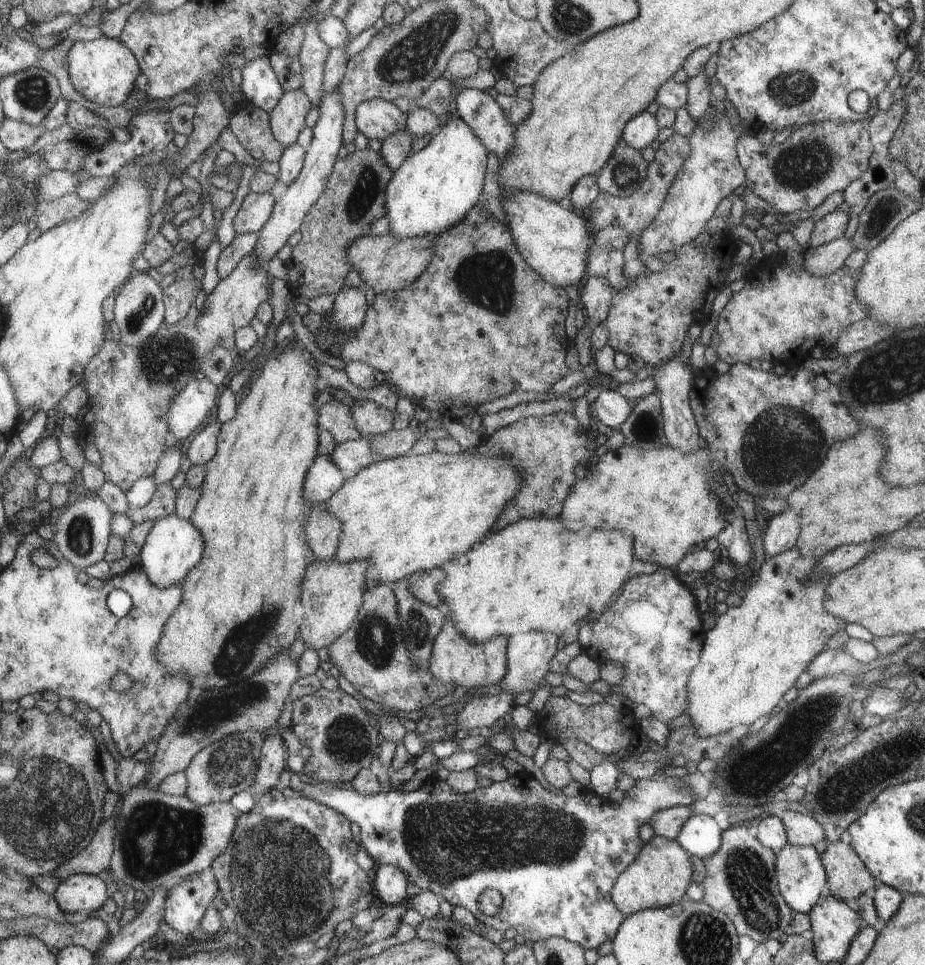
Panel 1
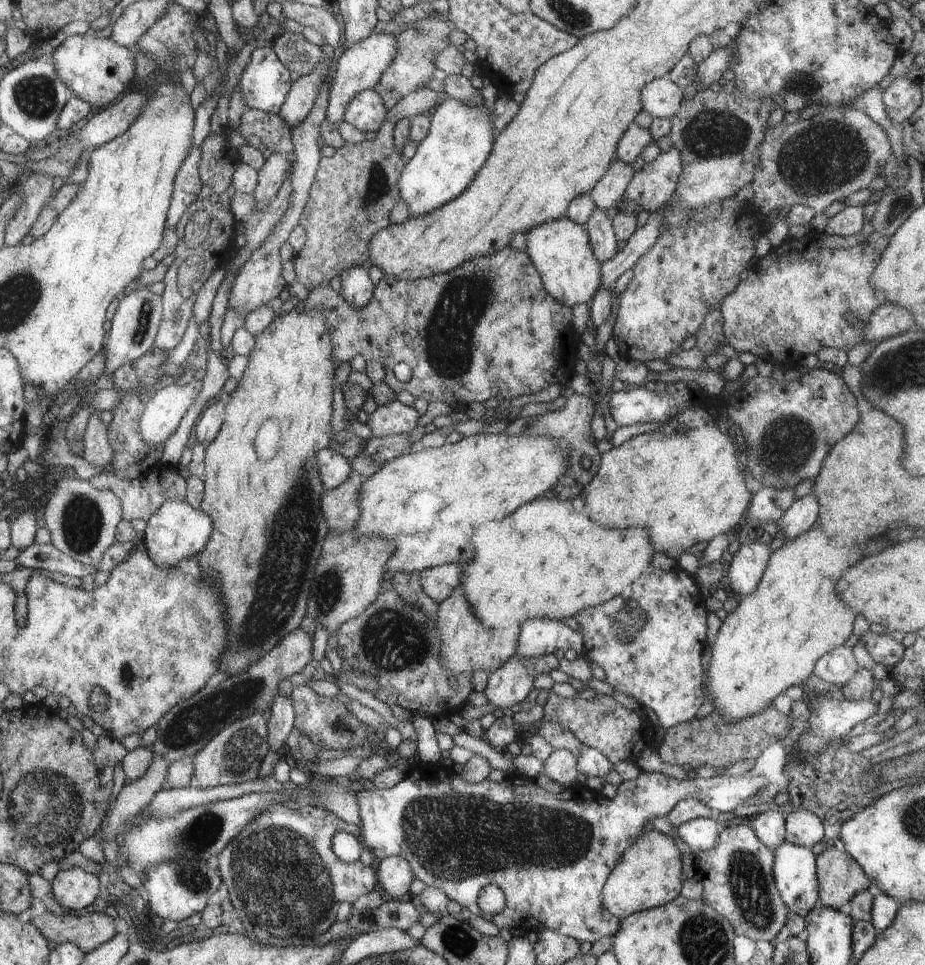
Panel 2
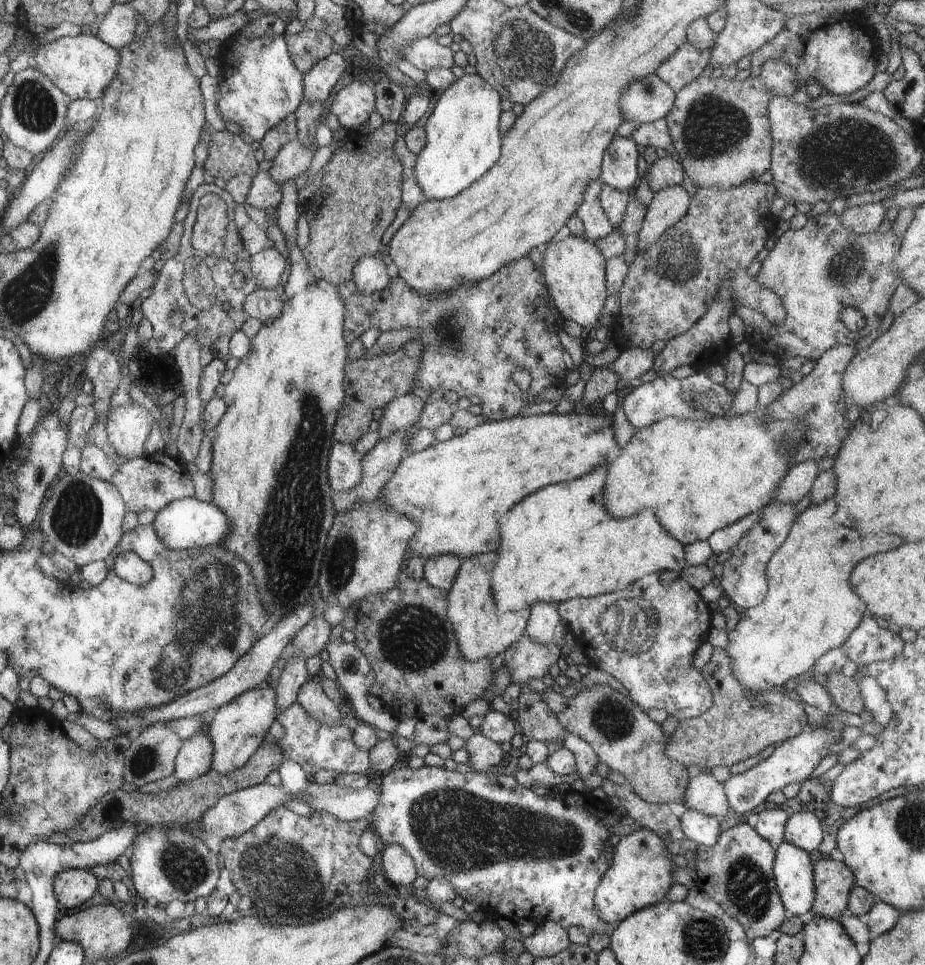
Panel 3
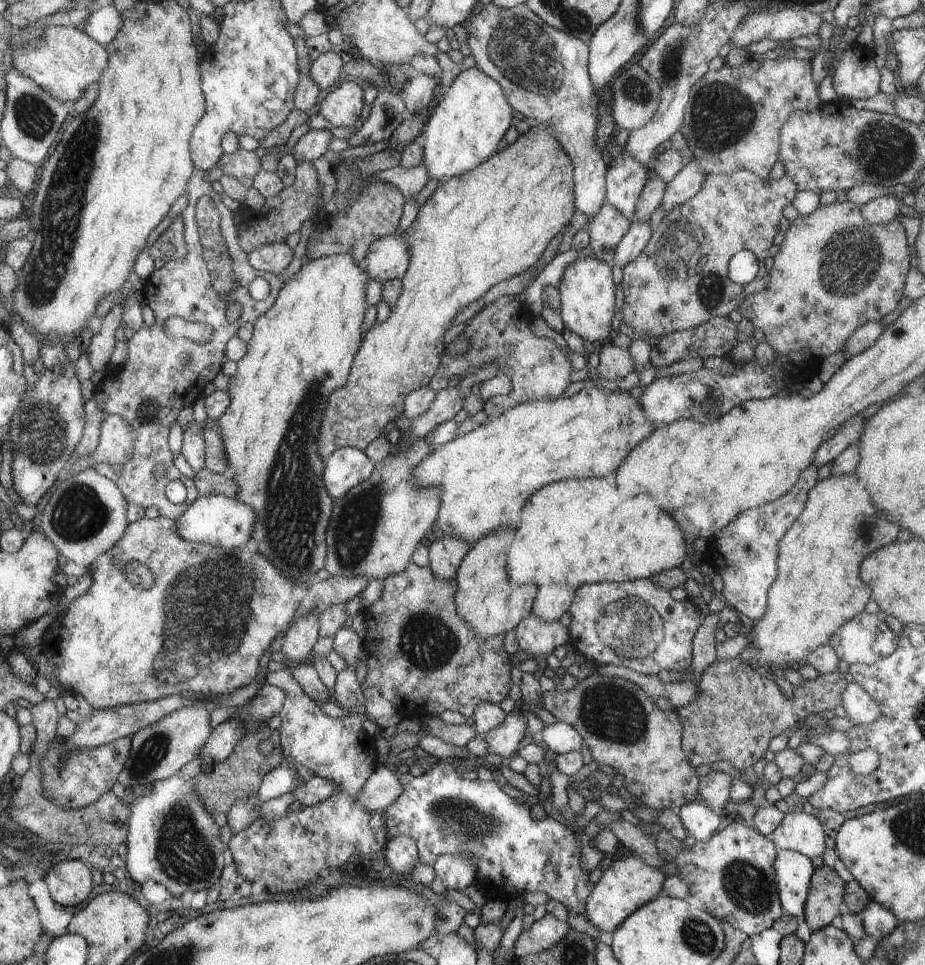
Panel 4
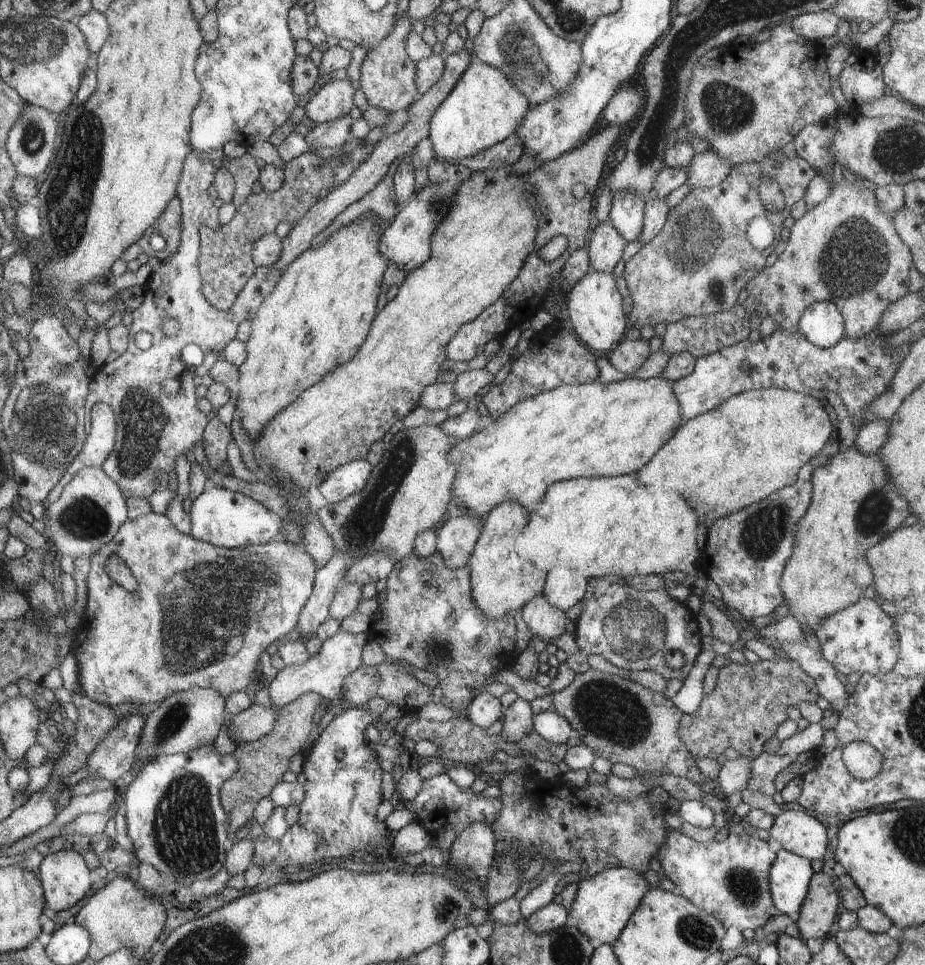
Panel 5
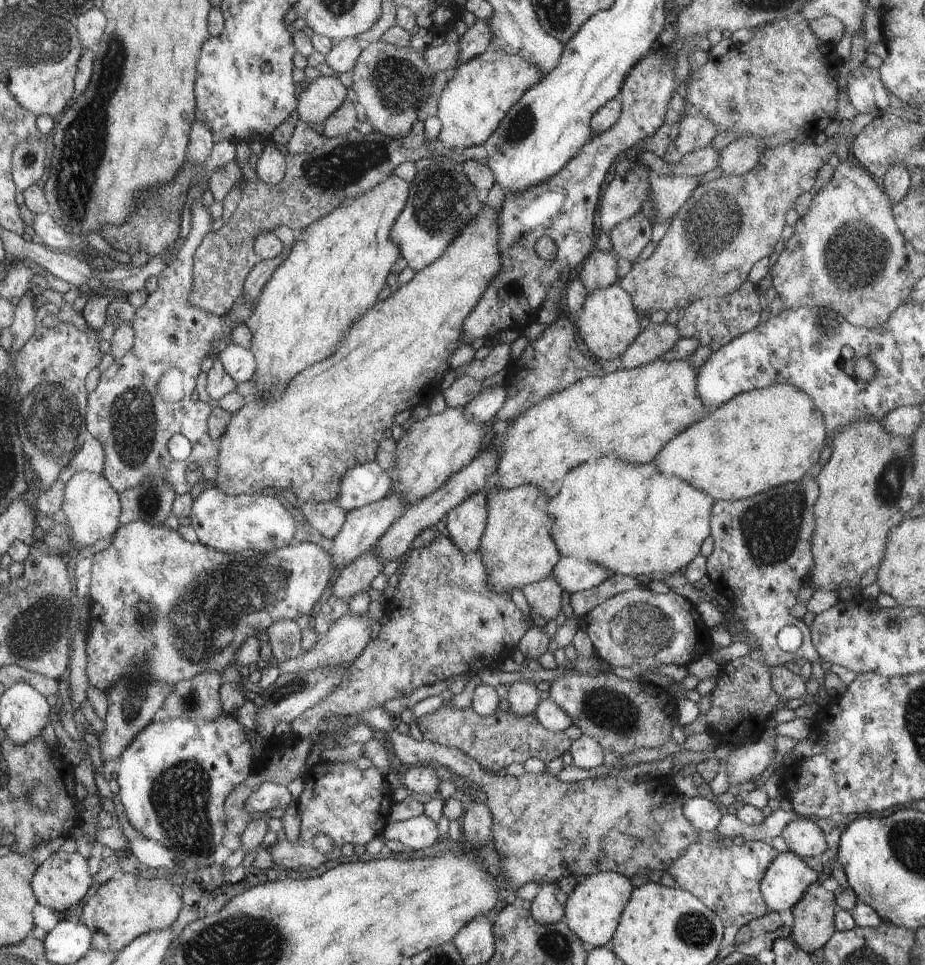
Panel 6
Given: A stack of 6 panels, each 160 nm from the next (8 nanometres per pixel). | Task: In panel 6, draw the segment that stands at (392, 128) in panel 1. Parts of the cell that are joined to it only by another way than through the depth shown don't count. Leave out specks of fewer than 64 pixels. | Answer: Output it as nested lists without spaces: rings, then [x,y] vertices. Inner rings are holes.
[[[320,74],[301,94],[297,108],[299,120],[323,123],[345,103],[346,94],[348,90],[340,79]]]

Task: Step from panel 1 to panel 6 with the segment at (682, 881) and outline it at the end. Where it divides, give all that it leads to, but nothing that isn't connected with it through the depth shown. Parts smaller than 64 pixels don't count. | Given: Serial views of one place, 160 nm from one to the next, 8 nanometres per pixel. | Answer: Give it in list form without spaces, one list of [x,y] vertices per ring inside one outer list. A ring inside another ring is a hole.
[[[614,871],[594,873],[592,876],[587,876],[586,880],[579,881],[576,888],[568,895],[565,906],[568,925],[590,947],[608,946],[613,939],[612,934],[616,934],[621,916],[635,889],[630,879]]]

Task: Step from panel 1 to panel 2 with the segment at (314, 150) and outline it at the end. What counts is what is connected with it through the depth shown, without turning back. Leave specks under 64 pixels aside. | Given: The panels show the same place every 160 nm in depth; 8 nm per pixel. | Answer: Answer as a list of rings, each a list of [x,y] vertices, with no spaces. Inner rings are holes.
[[[396,30],[388,34],[372,33],[368,38],[353,44],[348,50],[344,51],[342,56],[336,57],[336,63],[331,76],[328,106],[326,111],[326,120],[339,128],[339,124],[345,121],[345,110],[349,102],[359,92],[372,89],[377,86],[378,79],[384,75],[384,72],[393,64],[397,58],[397,52],[400,51],[400,45],[397,44]]]

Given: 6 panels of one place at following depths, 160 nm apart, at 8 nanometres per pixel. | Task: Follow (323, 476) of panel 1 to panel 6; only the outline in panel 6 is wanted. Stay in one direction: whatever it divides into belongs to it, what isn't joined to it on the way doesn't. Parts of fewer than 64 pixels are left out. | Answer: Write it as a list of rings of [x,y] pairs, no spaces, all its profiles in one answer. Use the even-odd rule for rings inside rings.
[[[375,460],[352,467],[341,480],[337,505],[350,511],[384,499],[395,477],[394,469],[383,469]]]

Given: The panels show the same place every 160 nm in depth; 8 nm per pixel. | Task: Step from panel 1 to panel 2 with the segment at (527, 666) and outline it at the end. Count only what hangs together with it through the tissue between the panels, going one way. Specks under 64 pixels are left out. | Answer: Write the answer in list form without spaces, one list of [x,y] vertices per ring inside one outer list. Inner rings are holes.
[[[547,618],[525,620],[520,628],[518,642],[515,656],[519,659],[549,655],[556,650],[569,648],[578,655],[583,655],[585,651],[580,631],[570,630],[564,623]]]

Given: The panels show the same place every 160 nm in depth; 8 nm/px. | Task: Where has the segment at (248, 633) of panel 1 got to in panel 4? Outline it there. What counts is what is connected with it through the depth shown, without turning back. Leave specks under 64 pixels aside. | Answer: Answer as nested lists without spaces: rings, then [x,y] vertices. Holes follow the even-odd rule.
[[[332,255],[311,260],[310,264],[301,266],[299,272],[294,274],[286,284],[279,289],[279,295],[275,303],[253,322],[253,335],[247,342],[246,354],[237,361],[237,372],[230,378],[226,389],[230,397],[230,406],[226,412],[217,420],[220,426],[220,434],[224,441],[224,450],[229,464],[229,475],[236,482],[238,492],[235,499],[242,504],[252,507],[258,512],[258,528],[254,528],[251,544],[256,544],[256,550],[262,556],[270,556],[274,564],[278,564],[280,572],[286,574],[293,581],[294,585],[306,585],[307,580],[318,571],[325,568],[325,559],[328,558],[328,537],[325,535],[328,526],[332,521],[334,498],[329,495],[323,480],[325,472],[325,459],[318,454],[316,446],[316,436],[320,430],[320,422],[325,415],[326,407],[329,406],[330,395],[337,388],[346,386],[349,378],[350,364],[356,358],[360,350],[360,340],[362,340],[362,320],[364,320],[364,298],[366,298],[366,288],[364,288],[363,268],[357,264],[357,260],[350,255]]]

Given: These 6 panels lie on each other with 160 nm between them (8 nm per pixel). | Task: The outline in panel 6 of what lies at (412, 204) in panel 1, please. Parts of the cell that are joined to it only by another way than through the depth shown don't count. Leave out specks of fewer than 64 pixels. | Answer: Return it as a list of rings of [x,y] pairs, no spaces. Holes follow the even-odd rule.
[[[490,43],[484,52],[453,68],[453,74],[440,94],[437,111],[442,123],[437,140],[447,149],[483,145],[513,104],[538,84],[544,73],[533,62],[518,55],[501,53]]]

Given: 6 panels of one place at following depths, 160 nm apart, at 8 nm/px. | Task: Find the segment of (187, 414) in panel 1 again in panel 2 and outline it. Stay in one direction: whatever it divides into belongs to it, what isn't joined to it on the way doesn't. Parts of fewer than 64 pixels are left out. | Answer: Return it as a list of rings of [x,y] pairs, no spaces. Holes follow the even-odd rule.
[[[193,379],[180,386],[168,383],[156,391],[141,414],[140,433],[152,446],[166,442],[202,392],[203,381]]]

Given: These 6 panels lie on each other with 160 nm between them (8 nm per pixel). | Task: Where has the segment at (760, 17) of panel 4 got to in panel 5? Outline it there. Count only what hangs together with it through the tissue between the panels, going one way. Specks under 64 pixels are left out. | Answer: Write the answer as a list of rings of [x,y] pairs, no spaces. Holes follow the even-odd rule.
[[[828,10],[798,15],[790,19],[788,24],[799,37],[816,42],[834,35],[841,20],[834,11]]]

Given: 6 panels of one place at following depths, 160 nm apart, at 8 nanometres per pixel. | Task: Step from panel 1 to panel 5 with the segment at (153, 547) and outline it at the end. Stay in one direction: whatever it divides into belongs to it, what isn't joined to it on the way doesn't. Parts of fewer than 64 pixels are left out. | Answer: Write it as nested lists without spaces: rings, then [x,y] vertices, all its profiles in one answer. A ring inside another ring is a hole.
[[[216,486],[204,489],[204,492],[192,501],[189,517],[191,522],[189,534],[196,540],[229,549],[269,543],[281,534],[282,528],[280,516],[261,501]]]

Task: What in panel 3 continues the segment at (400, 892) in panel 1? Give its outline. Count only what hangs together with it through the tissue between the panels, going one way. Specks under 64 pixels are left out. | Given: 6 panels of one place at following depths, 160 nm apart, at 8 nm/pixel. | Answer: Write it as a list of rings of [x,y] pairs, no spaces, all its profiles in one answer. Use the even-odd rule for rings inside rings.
[[[398,845],[382,846],[381,849],[383,876],[398,888],[411,885],[419,874],[407,850]]]

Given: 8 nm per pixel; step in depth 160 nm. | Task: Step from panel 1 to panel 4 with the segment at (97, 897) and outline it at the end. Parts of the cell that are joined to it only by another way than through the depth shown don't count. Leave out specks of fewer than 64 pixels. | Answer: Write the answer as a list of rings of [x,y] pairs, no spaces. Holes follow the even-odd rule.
[[[69,859],[49,865],[45,874],[50,896],[60,906],[74,908],[82,904],[84,900],[88,900],[94,888],[92,872],[81,859]]]

